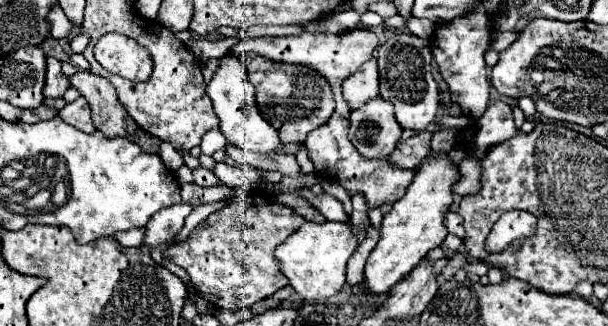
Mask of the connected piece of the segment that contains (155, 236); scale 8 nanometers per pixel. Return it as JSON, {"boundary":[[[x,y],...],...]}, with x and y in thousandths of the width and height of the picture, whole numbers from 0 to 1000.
{"boundary":[[[294,623],[291,635],[275,635],[271,647],[262,647],[258,660],[252,660],[252,672],[238,690],[238,733],[232,758],[255,764],[268,745],[285,739],[301,696],[301,672],[314,647],[317,647],[317,629]]]}

